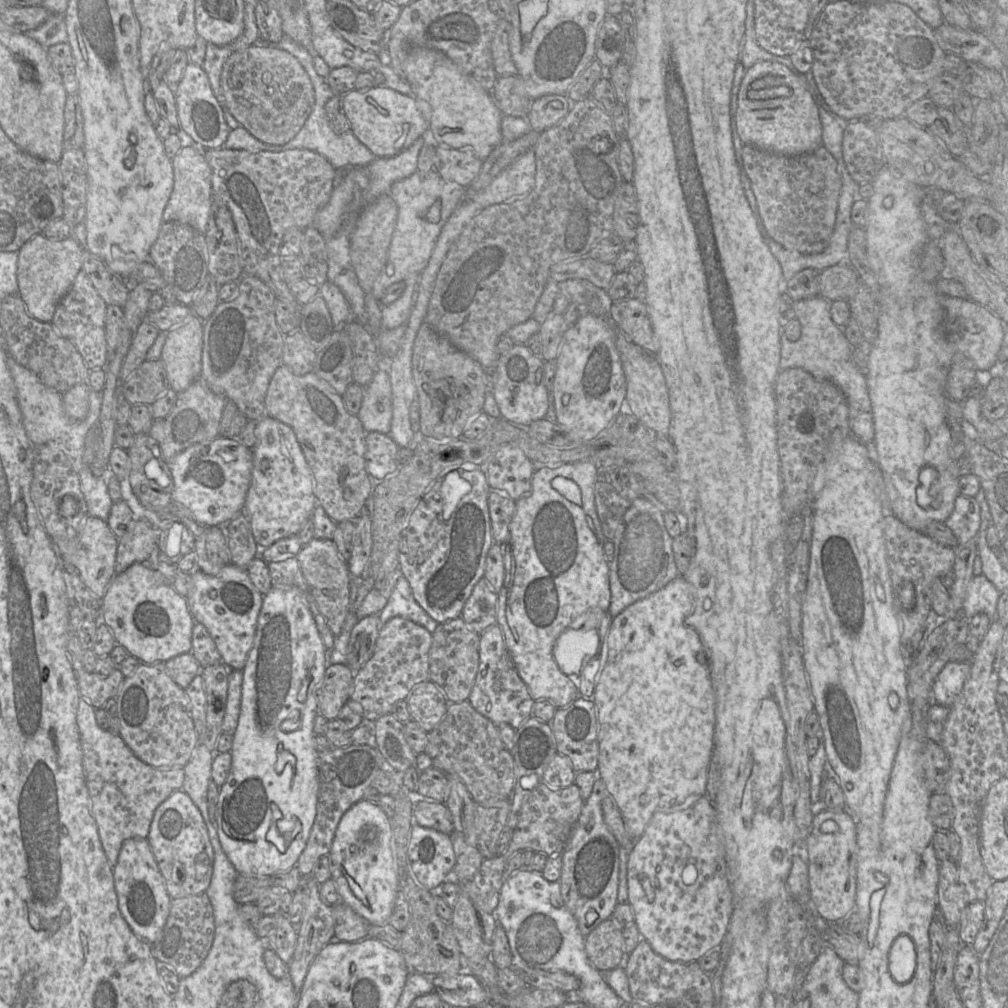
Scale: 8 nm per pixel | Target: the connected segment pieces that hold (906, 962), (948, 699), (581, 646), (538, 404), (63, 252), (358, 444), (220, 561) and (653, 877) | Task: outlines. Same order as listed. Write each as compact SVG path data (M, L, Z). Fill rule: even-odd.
M907 935L899 936L893 942L888 955L888 969L897 983L907 983L916 968L916 951L913 941Z
M947 662L934 682L932 703L950 707L961 693L970 671L970 663Z
M566 629L554 644L554 659L565 674L577 677L583 664L597 653L598 644L596 629Z
M515 344L499 356L493 394L502 418L522 426L529 426L532 422L545 418L548 392L544 384L544 364L542 358L535 356L523 344Z
M40 233L24 243L17 252L18 294L33 318L51 322L57 304L70 289L82 268L84 247L72 236L54 240Z
M282 364L275 371L265 397L266 414L289 425L294 431L314 476L314 493L318 504L336 523L355 519L366 510L372 492L365 466L366 432L357 415L350 414L339 395L314 372L298 376Z
M208 526L195 540L199 570L207 575L216 575L231 564L231 553L224 529L220 526Z
M707 795L700 797L696 803L684 810L675 812L657 812L653 815L644 833L634 842L633 846L629 850L627 884L628 903L630 904L634 914L634 922L640 932L642 939L646 940L657 954L672 962L691 963L697 962L708 952L720 947L728 932L729 923L733 913L733 893L727 878L725 846L721 831L717 824L716 810L713 802L707 797ZM639 874L645 874L651 881L654 891L654 898L652 901L648 900L646 892L638 880Z

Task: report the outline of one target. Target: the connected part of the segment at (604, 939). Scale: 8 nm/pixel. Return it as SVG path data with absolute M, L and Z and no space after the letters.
M609 918L600 923L585 937L585 950L591 964L599 972L621 967L629 954L624 950L623 929Z

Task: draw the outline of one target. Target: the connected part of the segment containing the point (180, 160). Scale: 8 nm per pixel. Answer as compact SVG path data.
M181 131L182 147L171 159L174 173L174 186L163 211L163 222L178 221L190 225L204 234L207 230L212 203L211 168L205 159L203 148L194 144L187 134Z

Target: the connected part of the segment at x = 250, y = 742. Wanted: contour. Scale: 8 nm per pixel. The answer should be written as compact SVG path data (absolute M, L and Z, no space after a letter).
M274 585L263 596L262 607L257 620L257 628L253 647L249 652L246 664L242 670L242 693L238 725L233 736L230 754L232 757L231 768L226 782L220 787L220 793L216 810L216 830L220 845L228 860L234 866L238 874L253 877L269 877L277 872L283 872L293 868L304 850L310 831L316 816L316 805L319 790L318 759L319 749L314 739L314 719L317 713L317 691L320 688L328 662L326 650L316 623L309 609L308 595L296 586Z

